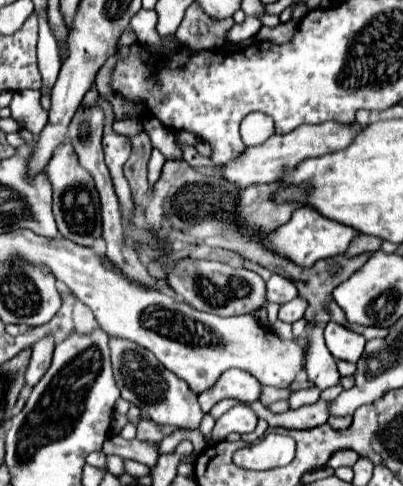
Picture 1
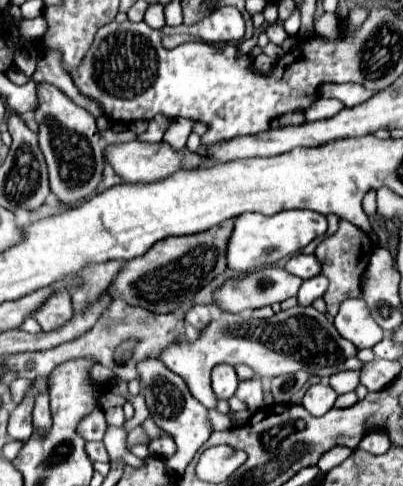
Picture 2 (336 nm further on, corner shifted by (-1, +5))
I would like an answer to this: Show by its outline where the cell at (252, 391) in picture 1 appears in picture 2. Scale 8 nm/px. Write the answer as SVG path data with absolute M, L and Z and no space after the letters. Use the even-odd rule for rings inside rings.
M218 364L212 370L212 390L218 400L228 400L238 388L238 374L228 364Z

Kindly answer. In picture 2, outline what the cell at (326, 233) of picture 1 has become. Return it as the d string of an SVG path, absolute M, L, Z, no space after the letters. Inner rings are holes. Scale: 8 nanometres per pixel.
M284 210L274 216L242 214L234 222L234 234L228 244L228 266L236 272L250 272L254 268L274 264L284 256L296 254L296 250L302 250L326 232L326 216L310 210Z

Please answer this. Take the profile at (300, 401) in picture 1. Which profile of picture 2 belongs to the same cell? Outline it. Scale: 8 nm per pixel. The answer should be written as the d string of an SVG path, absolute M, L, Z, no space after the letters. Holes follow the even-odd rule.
M316 384L316 386L310 386L304 394L304 400L302 400L302 406L312 414L312 416L324 416L332 406L334 406L334 400L336 400L336 392L326 384Z

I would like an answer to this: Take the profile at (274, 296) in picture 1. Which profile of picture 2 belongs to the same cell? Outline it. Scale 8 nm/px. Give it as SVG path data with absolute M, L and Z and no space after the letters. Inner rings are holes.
M294 254L294 256L286 262L284 268L286 268L290 274L300 276L302 280L308 280L308 278L320 274L320 262L316 260L314 254L310 254L310 256L306 256L306 254Z

